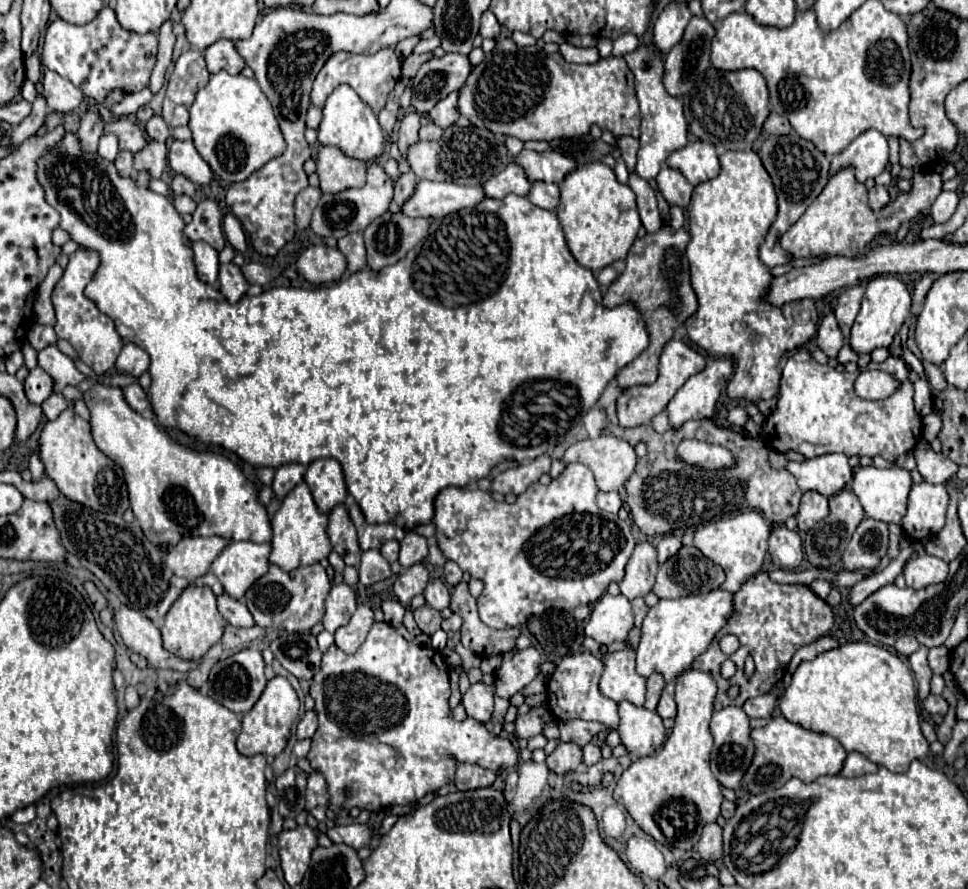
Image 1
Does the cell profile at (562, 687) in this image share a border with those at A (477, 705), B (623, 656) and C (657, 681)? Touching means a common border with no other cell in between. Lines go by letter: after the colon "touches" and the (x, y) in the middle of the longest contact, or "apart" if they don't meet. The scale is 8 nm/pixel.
A: apart
B: touches (598, 684)
C: apart

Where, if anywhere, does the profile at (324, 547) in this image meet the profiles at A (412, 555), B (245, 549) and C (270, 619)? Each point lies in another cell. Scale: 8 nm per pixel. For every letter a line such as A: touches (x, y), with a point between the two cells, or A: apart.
A: apart
B: touches (270, 552)
C: touches (295, 568)

